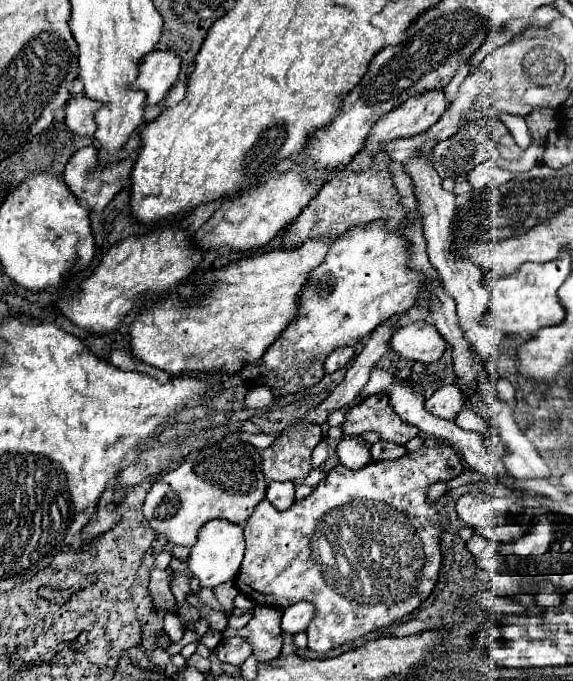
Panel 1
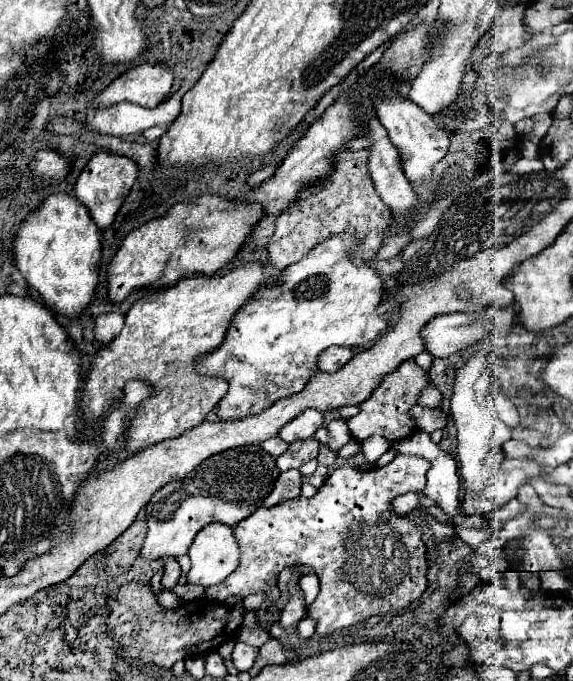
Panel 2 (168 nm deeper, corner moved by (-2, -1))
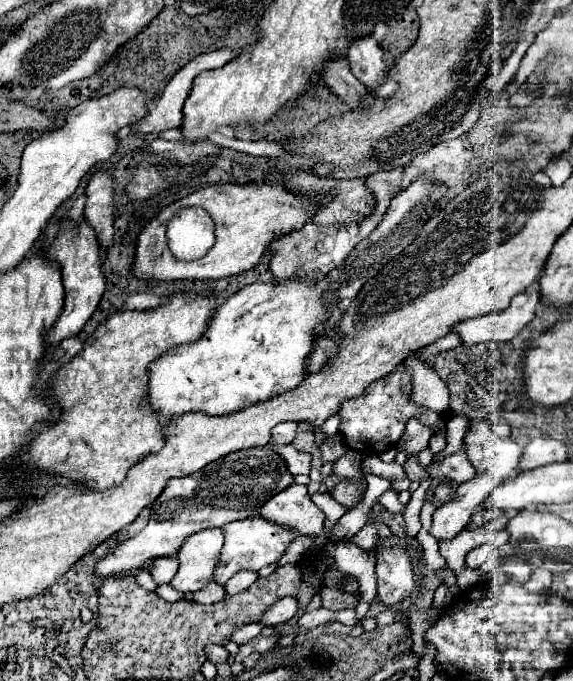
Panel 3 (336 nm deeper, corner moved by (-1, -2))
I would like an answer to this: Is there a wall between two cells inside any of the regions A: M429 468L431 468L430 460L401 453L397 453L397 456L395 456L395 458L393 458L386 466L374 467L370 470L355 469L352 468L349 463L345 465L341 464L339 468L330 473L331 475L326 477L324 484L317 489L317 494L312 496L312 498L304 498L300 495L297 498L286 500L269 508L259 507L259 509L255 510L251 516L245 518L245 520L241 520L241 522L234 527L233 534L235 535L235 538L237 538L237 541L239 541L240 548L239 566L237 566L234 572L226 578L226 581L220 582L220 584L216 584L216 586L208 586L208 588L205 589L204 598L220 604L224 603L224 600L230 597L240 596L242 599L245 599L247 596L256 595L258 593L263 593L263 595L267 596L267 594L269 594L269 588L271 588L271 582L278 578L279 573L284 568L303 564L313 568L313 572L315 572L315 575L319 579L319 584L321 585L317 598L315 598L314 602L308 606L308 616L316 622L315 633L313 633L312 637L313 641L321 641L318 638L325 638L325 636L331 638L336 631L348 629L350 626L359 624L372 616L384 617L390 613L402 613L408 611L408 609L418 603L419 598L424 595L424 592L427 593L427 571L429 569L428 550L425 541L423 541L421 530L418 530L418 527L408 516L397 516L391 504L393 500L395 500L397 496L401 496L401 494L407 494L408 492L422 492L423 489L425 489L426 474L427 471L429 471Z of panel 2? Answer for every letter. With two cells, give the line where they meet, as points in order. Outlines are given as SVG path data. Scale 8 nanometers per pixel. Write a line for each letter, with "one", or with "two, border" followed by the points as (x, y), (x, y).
A: one

